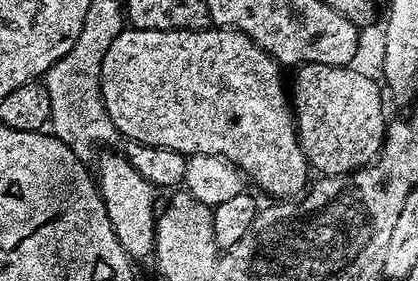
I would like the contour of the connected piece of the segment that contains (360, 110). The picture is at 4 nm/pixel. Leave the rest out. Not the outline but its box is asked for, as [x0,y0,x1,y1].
[291,63,387,177]

